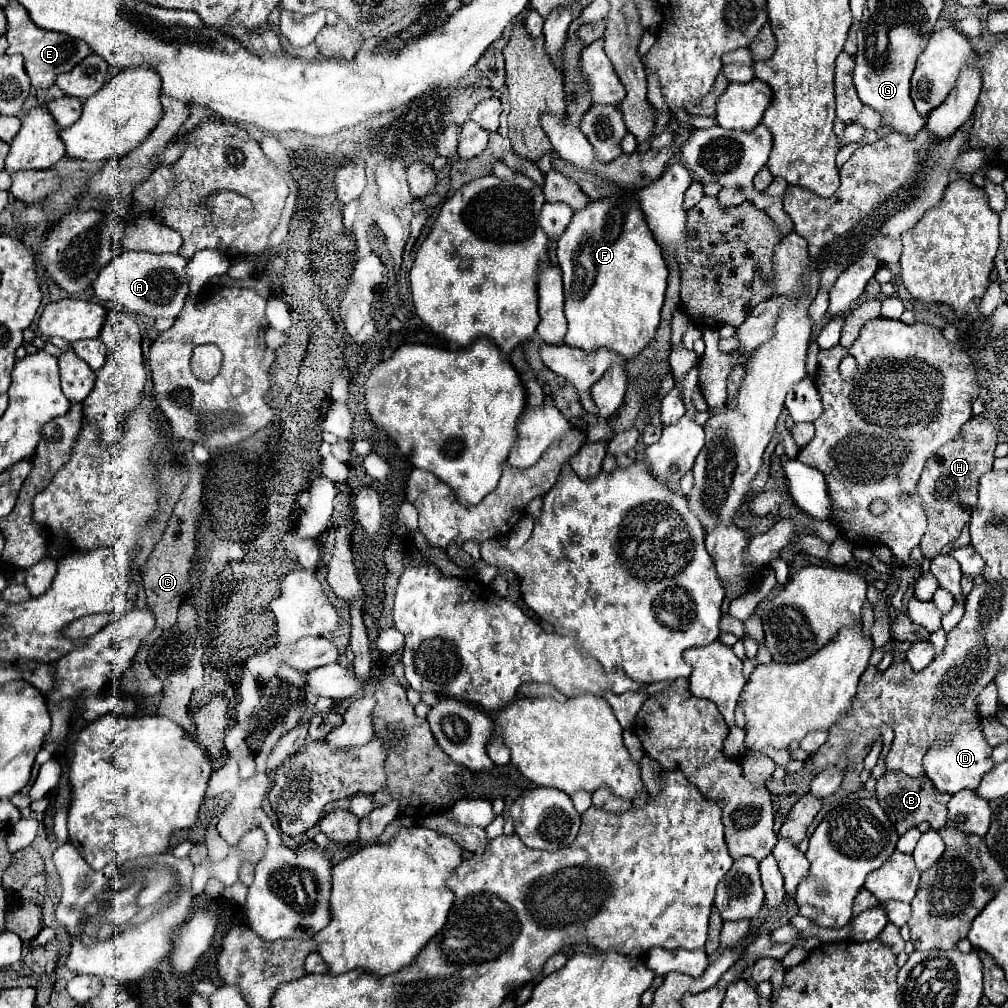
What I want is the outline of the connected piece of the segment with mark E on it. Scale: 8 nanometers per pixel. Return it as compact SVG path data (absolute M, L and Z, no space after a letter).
M9 3L5 9L5 17L7 17L7 41L9 41L9 47L7 47L7 53L19 53L25 57L25 71L31 79L31 87L35 89L49 89L57 75L61 73L69 73L75 65L79 65L87 55L91 55L91 47L85 45L83 41L73 41L69 35L63 35L63 33L53 33L53 31L45 31L45 29L39 29L27 9L19 3Z

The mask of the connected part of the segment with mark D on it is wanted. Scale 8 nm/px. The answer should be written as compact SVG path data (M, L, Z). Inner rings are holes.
M961 725L951 743L947 747L931 747L925 757L923 757L923 767L925 767L925 777L937 787L939 793L957 793L963 789L975 789L983 777L993 767L991 761L991 747L985 741L981 725Z

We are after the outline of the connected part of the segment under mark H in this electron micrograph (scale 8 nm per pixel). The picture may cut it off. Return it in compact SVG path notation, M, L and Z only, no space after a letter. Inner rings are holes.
M983 415L971 417L959 435L943 445L931 459L927 459L921 479L917 483L917 495L921 497L925 515L927 515L927 533L921 539L923 555L933 559L941 553L943 547L959 539L961 529L967 525L971 511L977 505L977 485L983 473L993 469L993 451L997 447L997 431Z

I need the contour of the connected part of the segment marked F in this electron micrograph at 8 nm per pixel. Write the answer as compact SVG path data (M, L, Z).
M635 195L591 201L585 209L573 215L569 227L557 243L557 261L563 273L565 287L565 343L569 347L577 347L583 351L595 351L599 347L605 347L625 359L631 359L651 343L659 325L659 313L663 307L669 275L661 249L651 235L653 233L645 223L643 211Z

